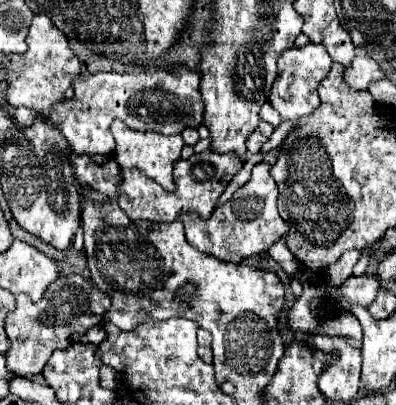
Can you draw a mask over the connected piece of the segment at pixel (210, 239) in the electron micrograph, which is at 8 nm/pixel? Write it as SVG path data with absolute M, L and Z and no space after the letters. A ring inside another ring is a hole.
M259 162L253 172L251 180L239 188L229 202L217 206L213 216L209 220L203 220L197 214L183 214L179 220L185 224L185 234L191 246L197 250L205 250L207 254L213 254L219 260L225 262L243 262L245 258L265 252L273 242L283 238L289 230L289 224L279 216L277 212L277 184L269 174L271 164L269 162Z

